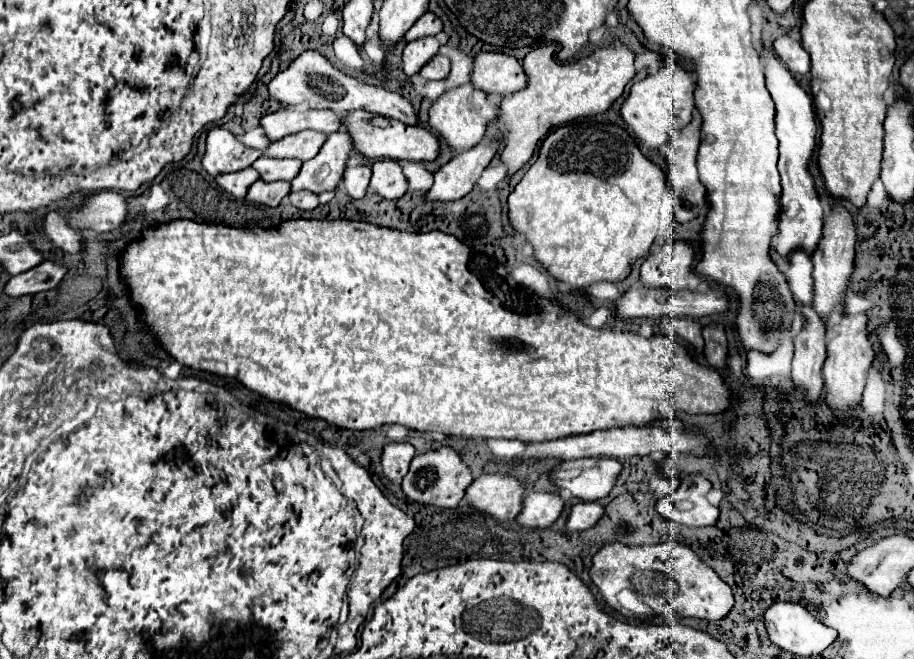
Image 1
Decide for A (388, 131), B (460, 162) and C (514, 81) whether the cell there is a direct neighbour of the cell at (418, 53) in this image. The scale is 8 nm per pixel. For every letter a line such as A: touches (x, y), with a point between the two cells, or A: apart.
A: apart
B: apart
C: apart

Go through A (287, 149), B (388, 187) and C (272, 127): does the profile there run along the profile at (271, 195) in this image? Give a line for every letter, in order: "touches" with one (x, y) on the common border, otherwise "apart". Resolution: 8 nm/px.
A: apart
B: apart
C: apart

